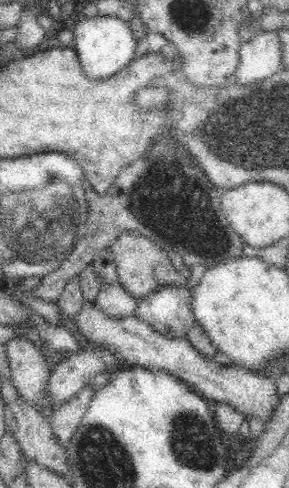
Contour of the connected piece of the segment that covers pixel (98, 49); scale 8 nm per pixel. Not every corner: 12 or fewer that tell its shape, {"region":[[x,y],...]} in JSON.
{"region":[[129,22],[71,23],[72,48],[88,80],[106,80],[135,58]]}

